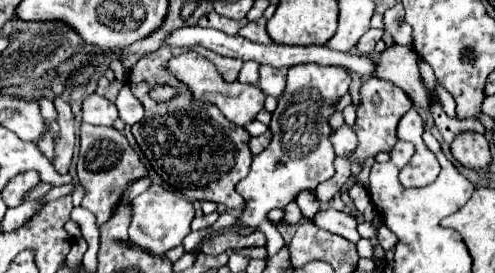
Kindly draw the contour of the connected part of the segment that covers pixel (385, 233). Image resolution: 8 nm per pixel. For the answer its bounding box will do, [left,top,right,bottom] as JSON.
[378,226,396,250]

